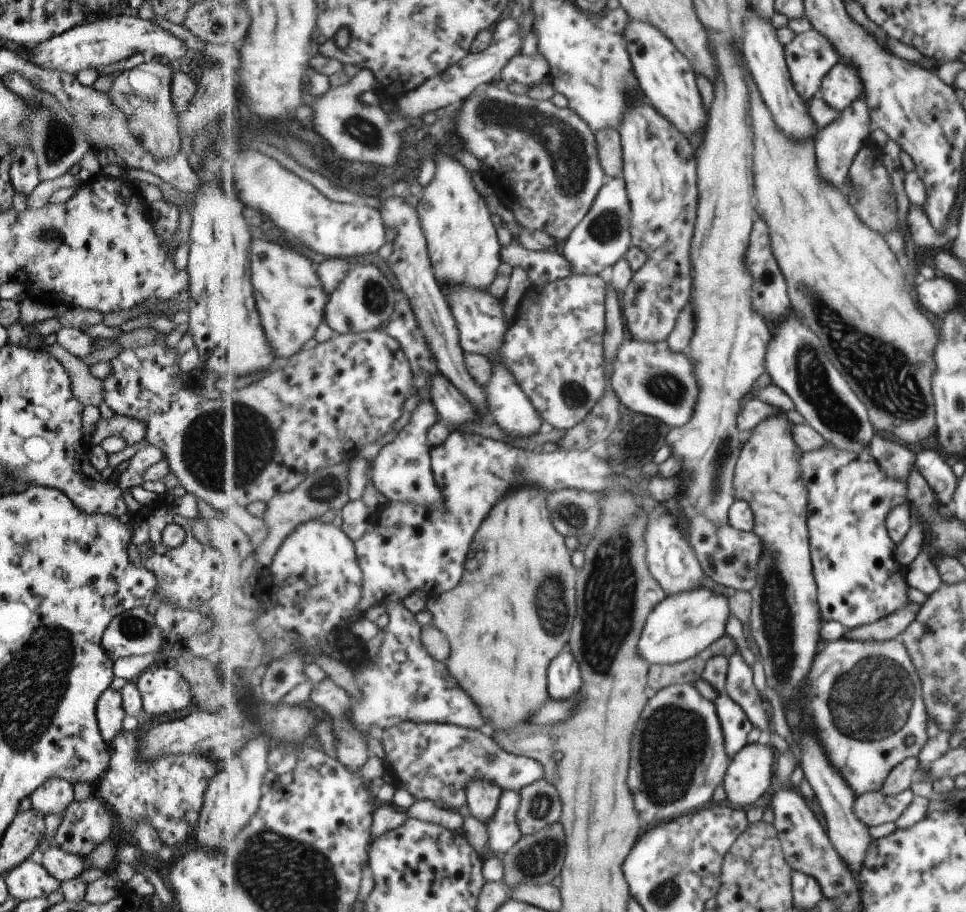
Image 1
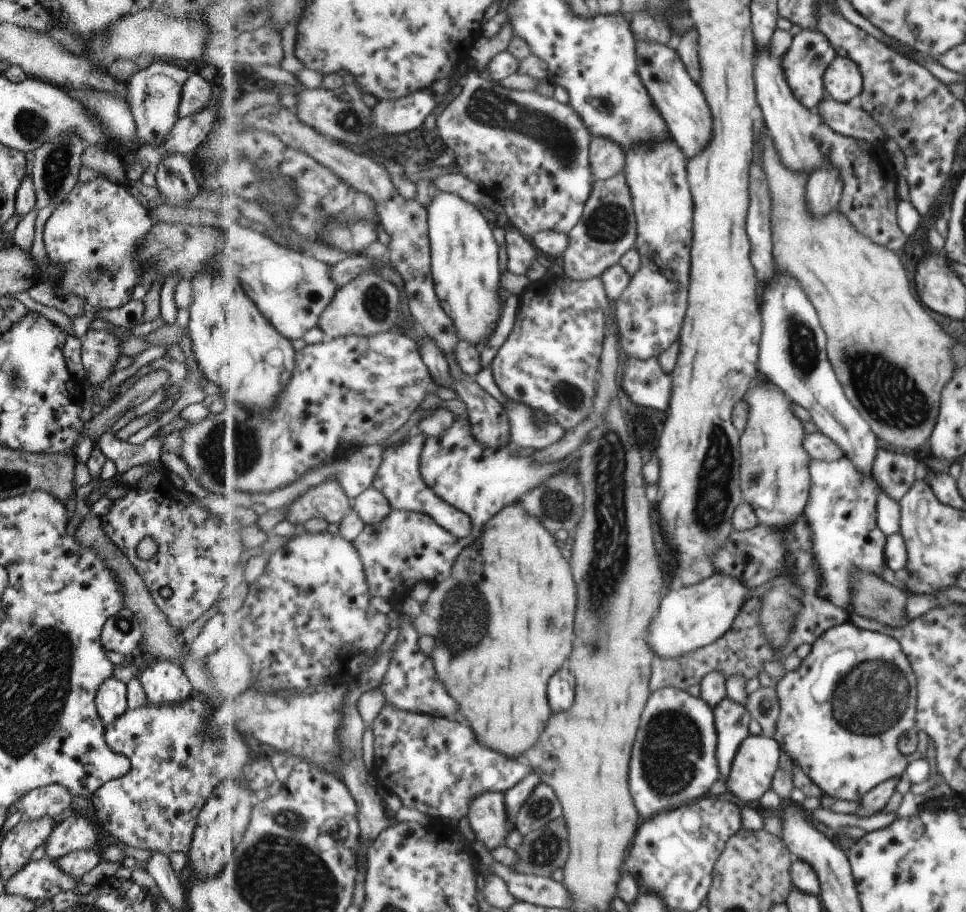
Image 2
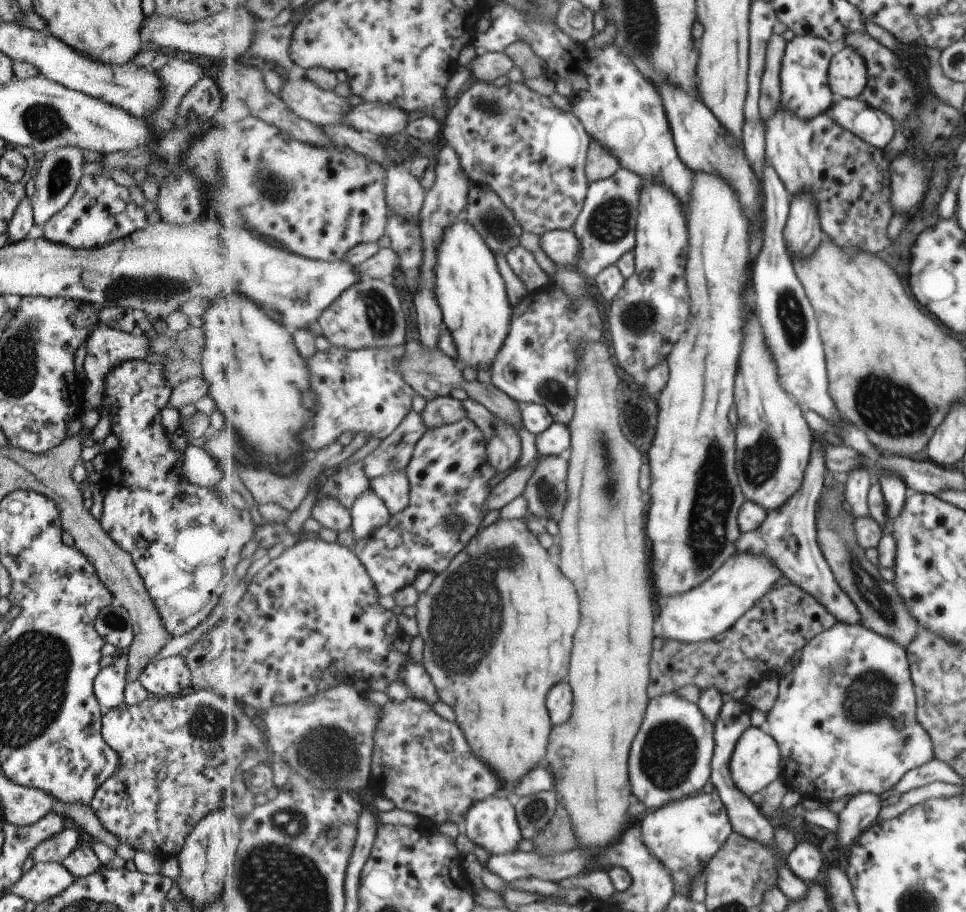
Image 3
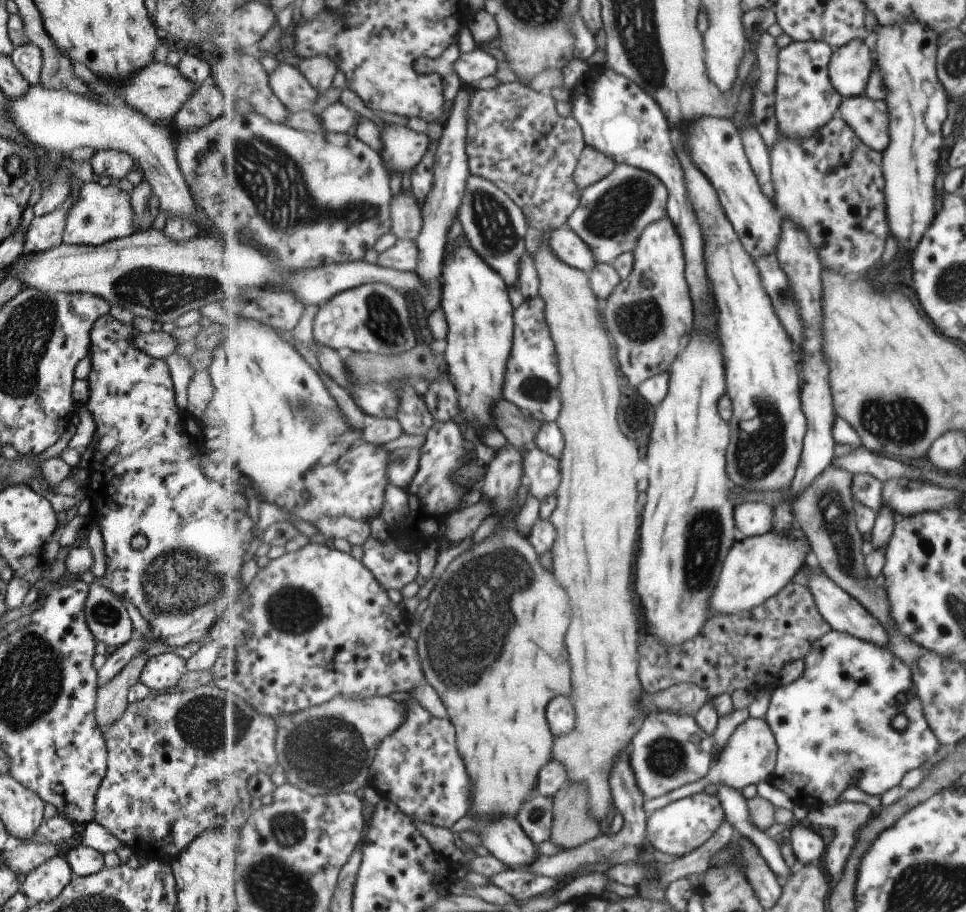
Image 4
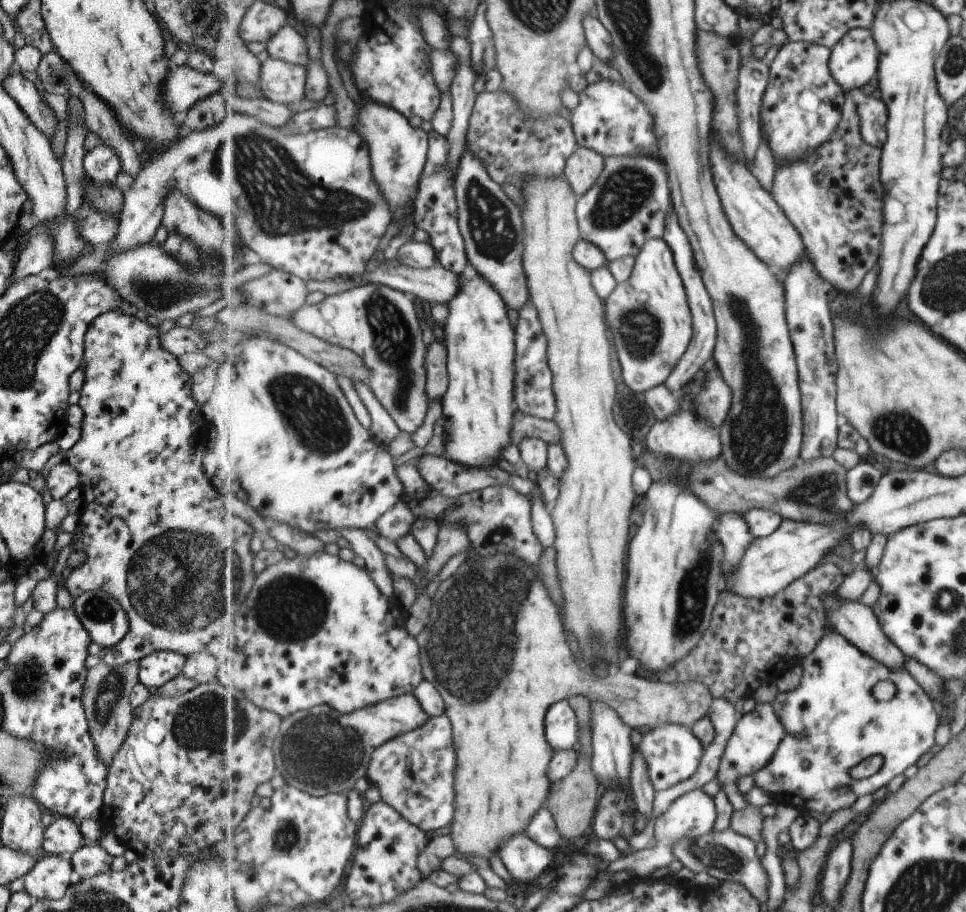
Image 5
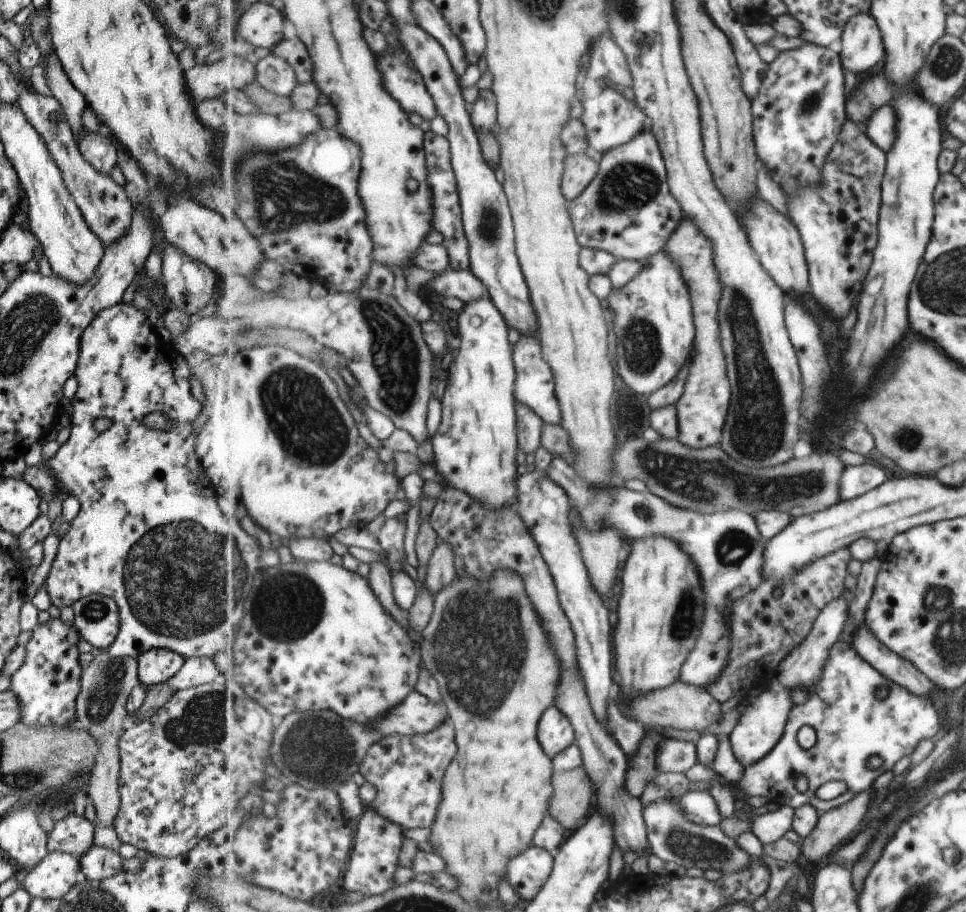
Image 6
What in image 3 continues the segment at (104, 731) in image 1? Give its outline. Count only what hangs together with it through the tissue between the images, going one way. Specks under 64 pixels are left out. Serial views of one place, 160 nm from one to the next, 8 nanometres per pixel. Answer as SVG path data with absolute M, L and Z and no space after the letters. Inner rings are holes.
M124 653L114 656L111 666L101 668L93 682L93 696L101 710L106 712L123 704L123 690L126 684L126 659Z

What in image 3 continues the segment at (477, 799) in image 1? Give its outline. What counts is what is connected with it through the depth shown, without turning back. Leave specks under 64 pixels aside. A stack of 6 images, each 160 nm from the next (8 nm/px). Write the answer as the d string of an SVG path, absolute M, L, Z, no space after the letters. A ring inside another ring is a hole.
M498 794L476 803L468 812L468 817L461 830L475 844L485 848L491 855L508 854L520 849L521 840L524 840L517 816L514 798L505 794Z

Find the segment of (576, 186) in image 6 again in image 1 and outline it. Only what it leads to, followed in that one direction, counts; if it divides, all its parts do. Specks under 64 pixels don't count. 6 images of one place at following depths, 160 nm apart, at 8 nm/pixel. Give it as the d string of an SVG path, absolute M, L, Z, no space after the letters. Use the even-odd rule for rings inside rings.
M605 128L596 132L596 142L599 150L601 166L612 178L624 176L624 145L619 130Z

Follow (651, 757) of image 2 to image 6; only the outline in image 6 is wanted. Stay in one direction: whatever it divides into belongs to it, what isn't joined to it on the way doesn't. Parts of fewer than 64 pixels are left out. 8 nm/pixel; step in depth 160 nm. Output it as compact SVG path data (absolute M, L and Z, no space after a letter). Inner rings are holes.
M667 740L658 753L658 768L663 772L689 772L698 762L697 745L690 741Z

